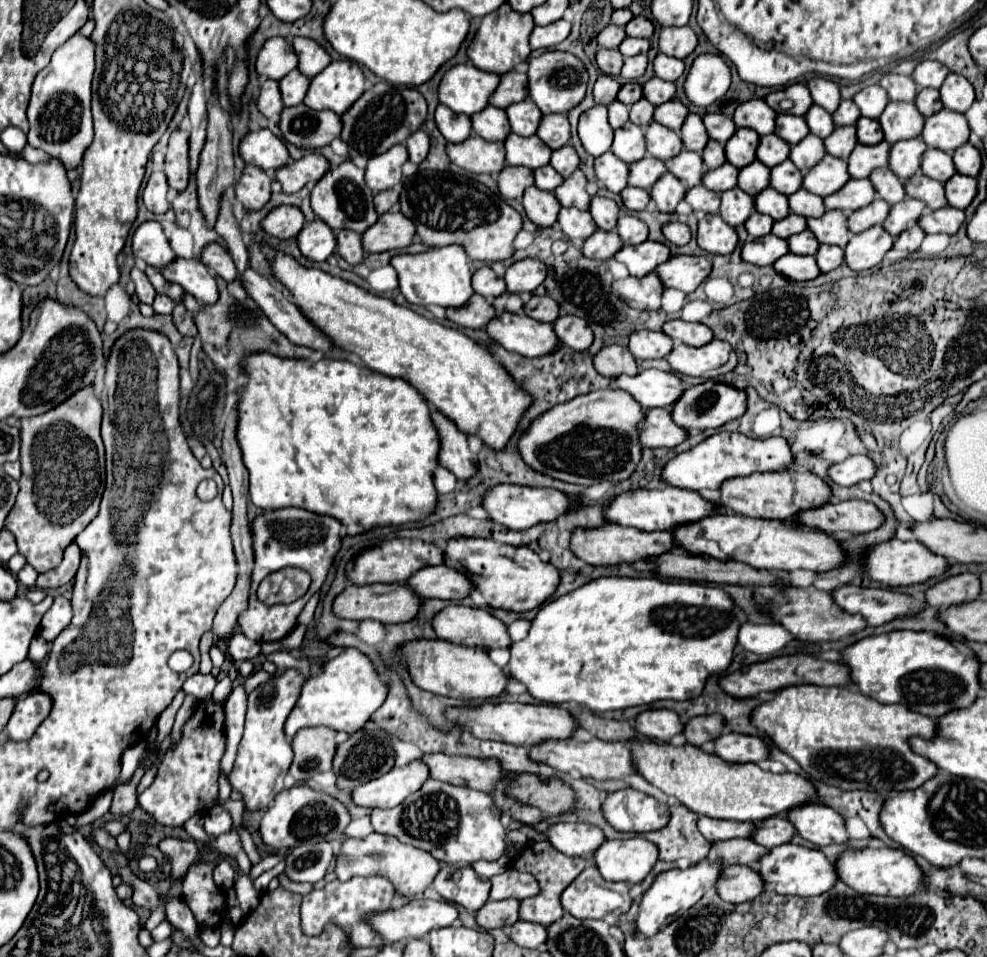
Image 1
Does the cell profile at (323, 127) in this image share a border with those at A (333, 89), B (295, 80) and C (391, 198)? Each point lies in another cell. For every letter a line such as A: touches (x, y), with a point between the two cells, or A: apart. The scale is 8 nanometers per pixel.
A: touches (322, 110)
B: touches (295, 105)
C: apart

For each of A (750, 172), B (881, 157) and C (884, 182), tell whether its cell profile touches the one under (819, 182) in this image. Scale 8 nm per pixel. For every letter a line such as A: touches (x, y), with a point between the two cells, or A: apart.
A: apart
B: touches (847, 169)
C: apart

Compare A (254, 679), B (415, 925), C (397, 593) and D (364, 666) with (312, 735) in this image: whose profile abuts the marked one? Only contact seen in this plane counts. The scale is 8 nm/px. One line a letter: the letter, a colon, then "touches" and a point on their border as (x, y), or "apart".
A: apart
B: apart
C: apart
D: touches (314, 726)

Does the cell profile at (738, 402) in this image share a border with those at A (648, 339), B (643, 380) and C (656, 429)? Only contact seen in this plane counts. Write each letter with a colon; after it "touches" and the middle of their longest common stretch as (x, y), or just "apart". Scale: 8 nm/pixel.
A: apart
B: touches (677, 399)
C: touches (676, 421)

